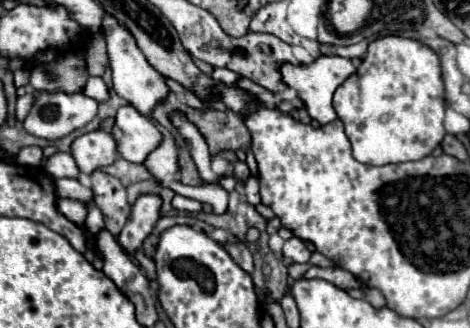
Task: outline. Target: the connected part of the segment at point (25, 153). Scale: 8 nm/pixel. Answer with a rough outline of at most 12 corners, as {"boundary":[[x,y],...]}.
{"boundary":[[24,147],[16,155],[20,165],[38,167],[40,147]]}

